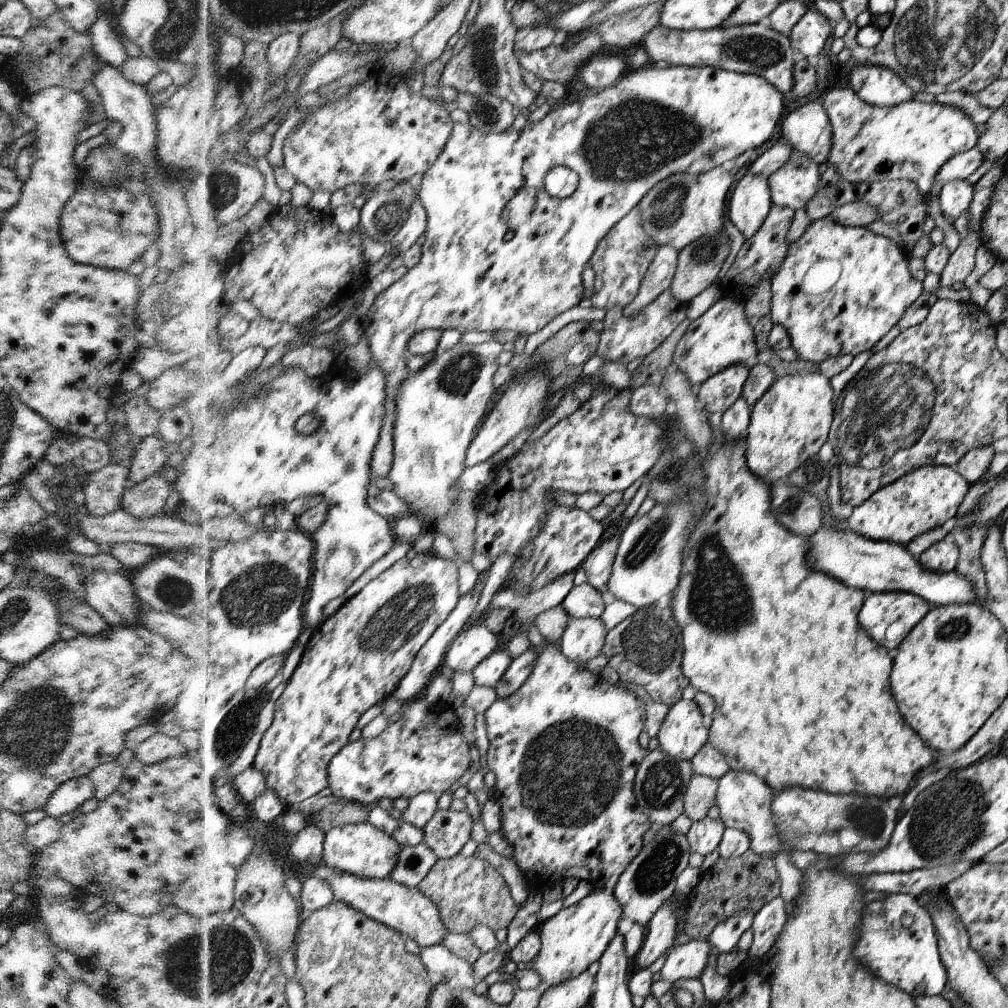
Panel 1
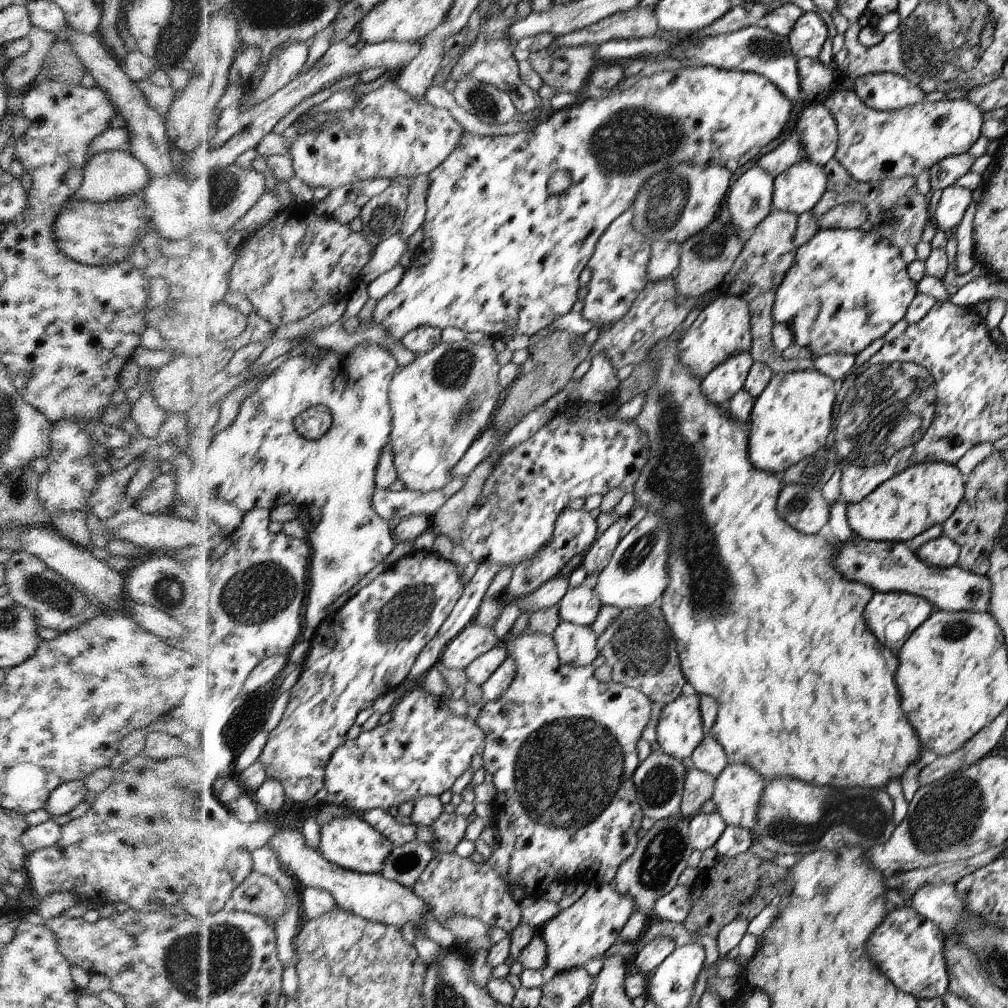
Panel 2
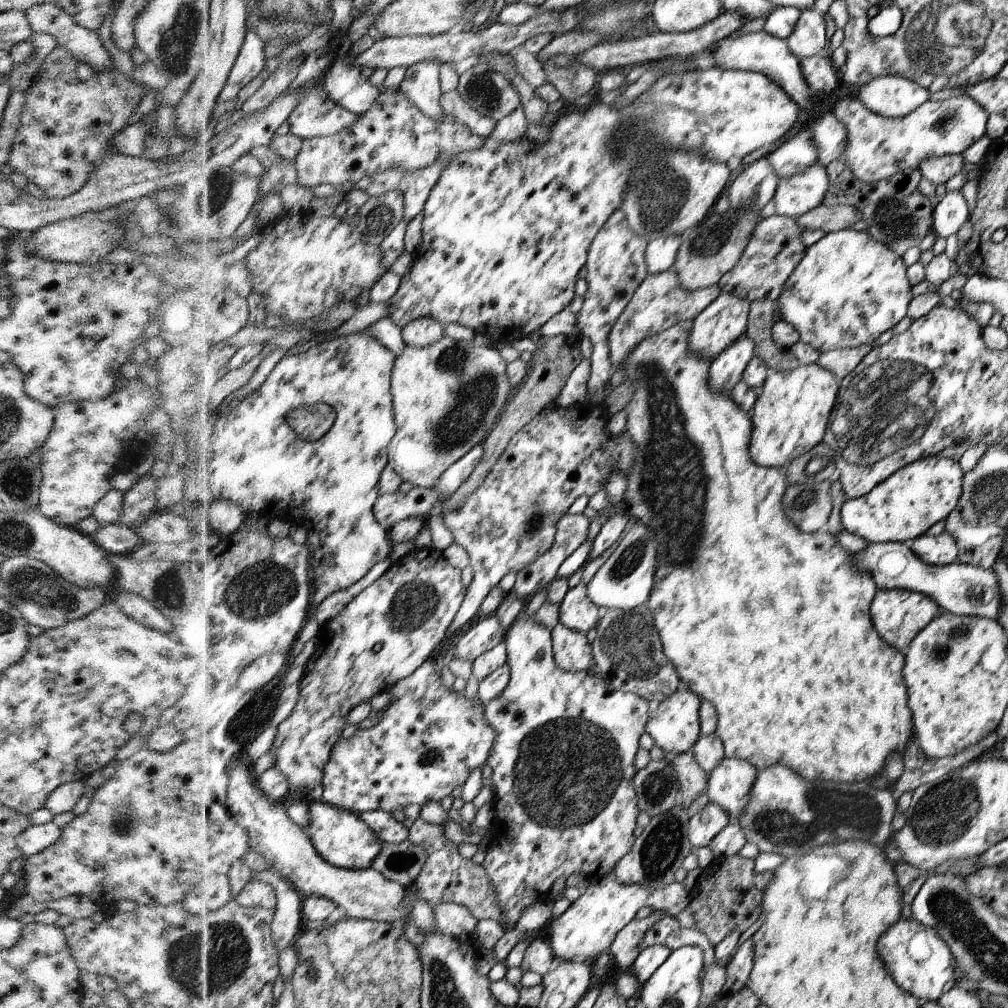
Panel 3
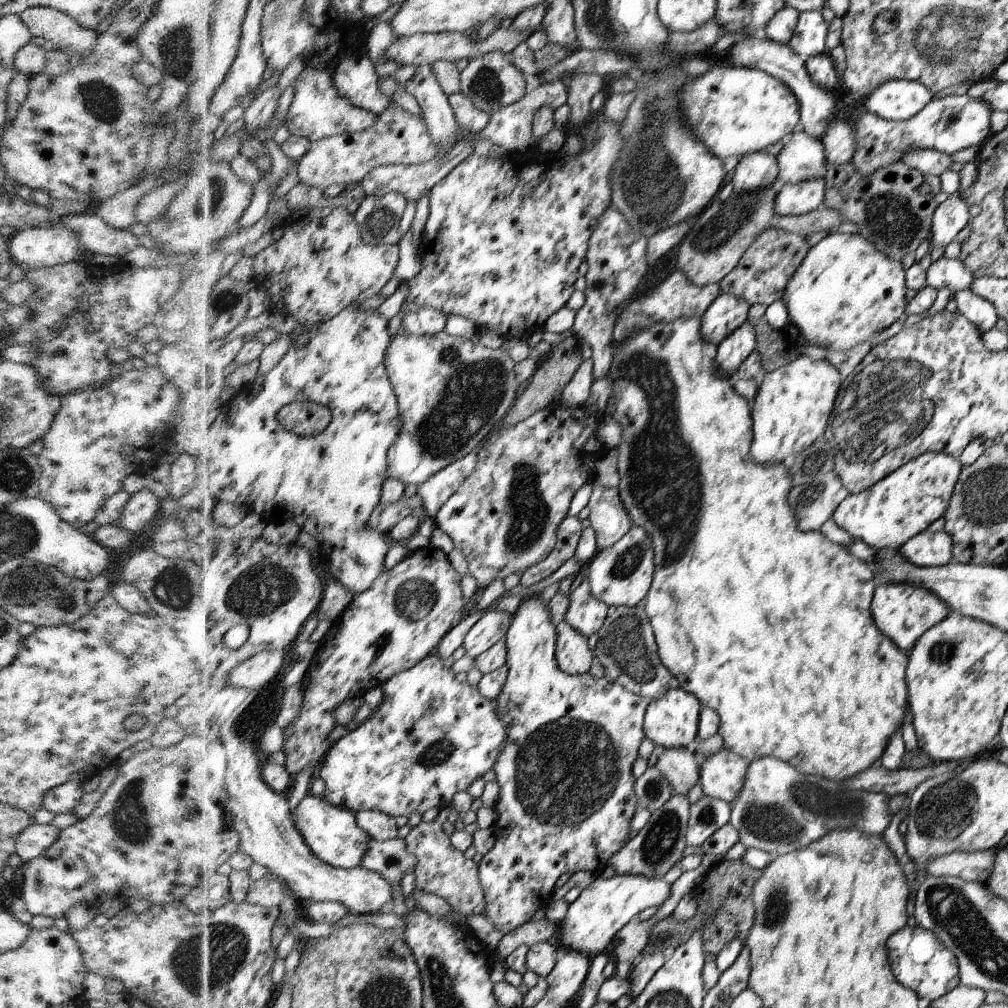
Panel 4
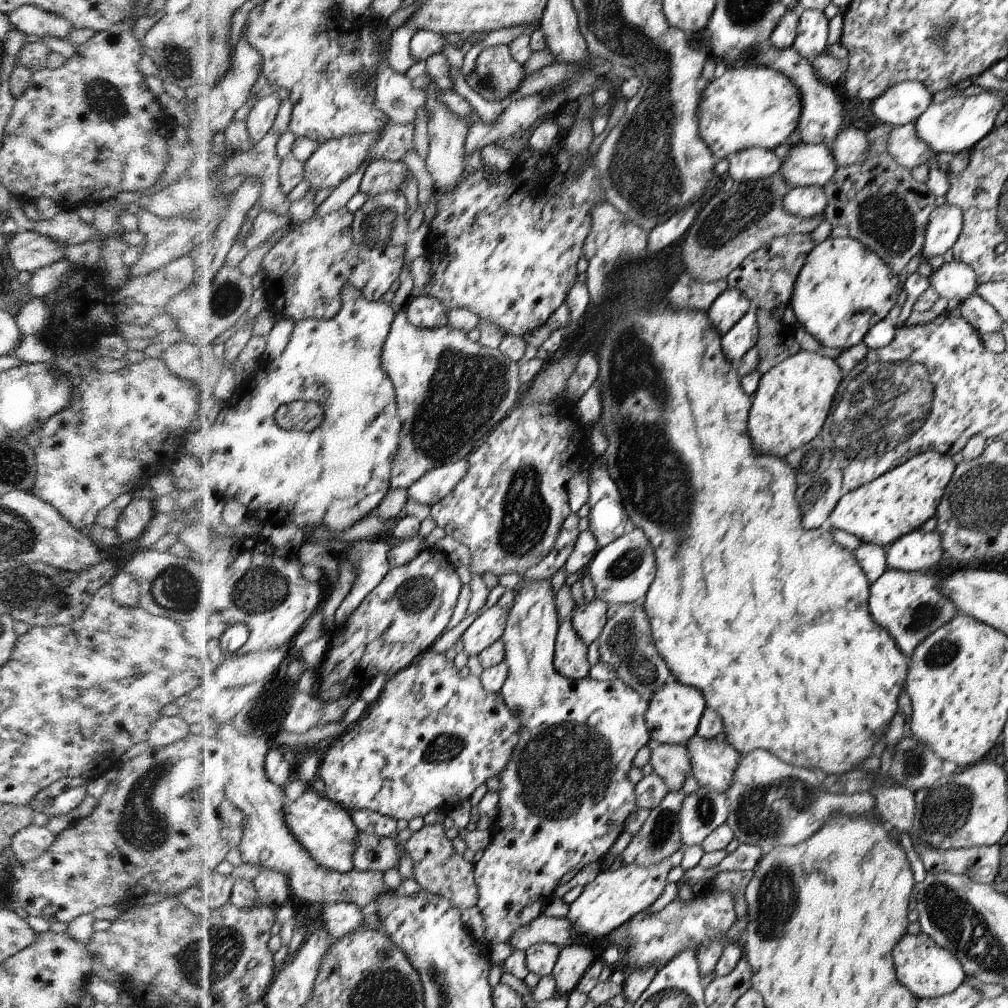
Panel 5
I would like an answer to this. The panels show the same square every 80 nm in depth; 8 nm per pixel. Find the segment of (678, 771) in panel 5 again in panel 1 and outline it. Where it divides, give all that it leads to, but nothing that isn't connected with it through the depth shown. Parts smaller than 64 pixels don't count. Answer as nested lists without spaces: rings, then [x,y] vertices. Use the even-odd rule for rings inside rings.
[[[694,774],[685,792],[684,813],[693,821],[699,821],[706,817],[708,809],[716,804],[718,785],[718,780],[712,777]]]

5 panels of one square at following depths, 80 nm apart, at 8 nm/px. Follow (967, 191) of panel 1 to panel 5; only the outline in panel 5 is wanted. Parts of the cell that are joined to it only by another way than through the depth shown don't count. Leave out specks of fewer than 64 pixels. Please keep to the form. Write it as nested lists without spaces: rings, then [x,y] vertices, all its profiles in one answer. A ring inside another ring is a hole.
[[[942,201],[930,216],[930,227],[922,250],[923,258],[943,255],[946,250],[953,248],[962,232],[964,219],[963,210],[959,206]]]

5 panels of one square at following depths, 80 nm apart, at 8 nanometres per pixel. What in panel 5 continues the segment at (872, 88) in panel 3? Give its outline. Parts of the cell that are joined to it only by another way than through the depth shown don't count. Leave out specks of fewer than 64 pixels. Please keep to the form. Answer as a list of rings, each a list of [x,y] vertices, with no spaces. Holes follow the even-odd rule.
[[[902,81],[872,101],[872,112],[879,122],[893,127],[914,123],[931,106],[933,96],[924,83]]]

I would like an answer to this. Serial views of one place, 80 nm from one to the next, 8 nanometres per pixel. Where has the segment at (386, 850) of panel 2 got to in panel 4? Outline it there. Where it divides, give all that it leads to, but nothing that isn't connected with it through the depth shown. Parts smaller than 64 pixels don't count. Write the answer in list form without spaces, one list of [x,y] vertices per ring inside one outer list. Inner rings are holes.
[[[308,795],[294,811],[299,829],[315,853],[328,864],[343,869],[362,866],[371,852],[373,836],[360,826],[357,813],[347,807],[334,806],[324,796]]]

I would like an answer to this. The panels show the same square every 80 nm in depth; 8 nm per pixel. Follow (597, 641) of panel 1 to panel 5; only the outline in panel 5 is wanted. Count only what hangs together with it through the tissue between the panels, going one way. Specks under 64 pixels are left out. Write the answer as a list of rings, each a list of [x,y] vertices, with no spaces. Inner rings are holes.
[[[569,620],[559,624],[555,642],[555,669],[569,679],[584,679],[589,674],[587,644],[579,637]]]

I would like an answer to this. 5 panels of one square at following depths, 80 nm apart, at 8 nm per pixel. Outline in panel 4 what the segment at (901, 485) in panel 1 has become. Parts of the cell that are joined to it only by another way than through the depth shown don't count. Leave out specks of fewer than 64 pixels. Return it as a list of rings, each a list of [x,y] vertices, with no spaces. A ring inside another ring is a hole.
[[[934,451],[921,454],[907,462],[906,465],[902,465],[894,473],[884,477],[876,485],[872,485],[870,489],[863,490],[862,493],[848,495],[835,508],[833,518],[837,525],[844,528],[852,538],[862,539],[876,551],[884,547],[899,548],[905,542],[910,541],[912,537],[926,531],[926,528],[934,520],[938,520],[948,510],[952,493],[955,492],[955,486],[962,470],[962,463],[952,455]]]

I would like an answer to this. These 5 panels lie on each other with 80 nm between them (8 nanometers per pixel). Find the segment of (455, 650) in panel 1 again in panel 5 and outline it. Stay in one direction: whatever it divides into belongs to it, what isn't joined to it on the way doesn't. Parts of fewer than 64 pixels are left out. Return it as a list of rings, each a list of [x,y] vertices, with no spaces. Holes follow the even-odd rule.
[[[498,604],[477,616],[461,636],[467,656],[478,656],[499,641],[506,632],[508,617],[510,608]]]

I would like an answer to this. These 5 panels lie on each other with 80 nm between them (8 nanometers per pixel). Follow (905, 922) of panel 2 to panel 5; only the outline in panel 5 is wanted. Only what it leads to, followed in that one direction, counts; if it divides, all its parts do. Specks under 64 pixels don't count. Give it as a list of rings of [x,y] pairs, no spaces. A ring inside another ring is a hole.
[[[926,933],[903,934],[894,948],[893,958],[899,981],[921,999],[942,997],[958,989],[965,981],[966,974],[959,957],[941,947]]]

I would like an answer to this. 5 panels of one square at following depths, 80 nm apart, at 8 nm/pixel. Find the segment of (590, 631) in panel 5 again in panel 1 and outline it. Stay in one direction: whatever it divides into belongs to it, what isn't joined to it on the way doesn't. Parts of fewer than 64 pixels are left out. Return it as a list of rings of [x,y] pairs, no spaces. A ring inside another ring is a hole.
[[[585,582],[573,586],[561,605],[571,619],[598,618],[608,602],[604,597],[591,583]]]

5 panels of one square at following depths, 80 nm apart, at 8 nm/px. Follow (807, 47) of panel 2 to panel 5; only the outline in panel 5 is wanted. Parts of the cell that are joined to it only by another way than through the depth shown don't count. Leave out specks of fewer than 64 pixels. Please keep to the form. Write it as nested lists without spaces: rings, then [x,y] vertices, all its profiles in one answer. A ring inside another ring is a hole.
[[[816,9],[799,11],[799,25],[793,46],[802,58],[814,60],[826,50],[828,44],[828,19]]]

